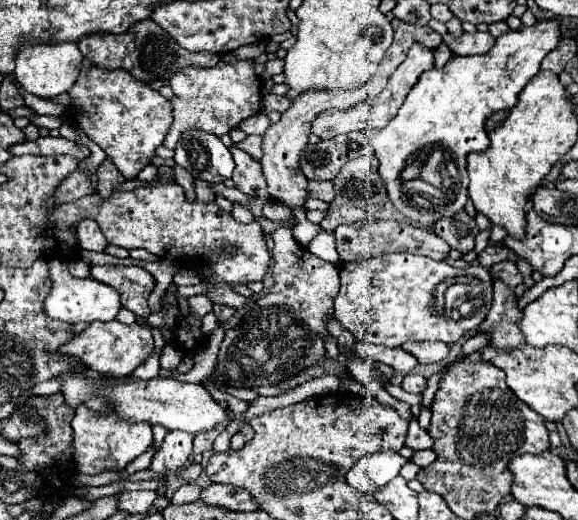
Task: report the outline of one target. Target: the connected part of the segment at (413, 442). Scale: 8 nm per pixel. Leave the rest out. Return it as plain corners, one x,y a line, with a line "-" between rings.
412,417
408,423
408,435
406,435
406,447
418,451
418,449
430,449
432,447
432,437
428,435
428,431
424,431
418,421

